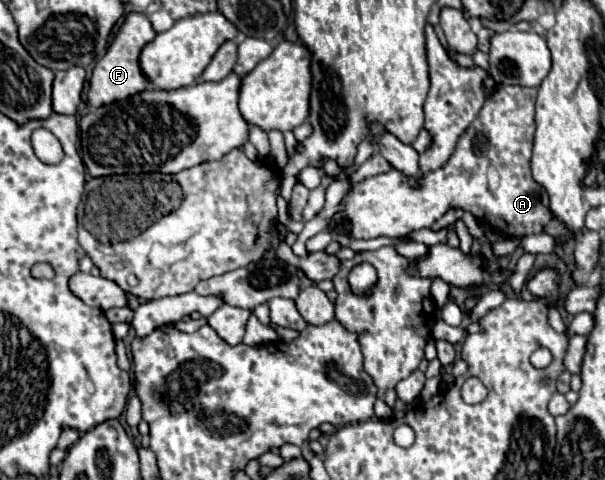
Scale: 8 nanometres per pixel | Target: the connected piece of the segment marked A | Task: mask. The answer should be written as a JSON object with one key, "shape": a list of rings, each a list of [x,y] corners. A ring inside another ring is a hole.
{"shape":[[[496,85],[492,95],[486,99],[478,117],[466,127],[460,135],[458,145],[446,165],[436,171],[420,175],[418,187],[412,187],[400,171],[390,169],[388,173],[374,175],[356,183],[346,199],[344,209],[336,213],[340,221],[344,215],[352,221],[352,231],[348,231],[356,239],[374,239],[380,235],[386,237],[406,237],[414,231],[432,227],[440,217],[444,217],[450,209],[462,209],[472,213],[484,227],[494,231],[500,237],[526,237],[532,233],[540,233],[542,227],[552,219],[548,211],[548,195],[546,191],[532,181],[530,175],[530,157],[532,157],[532,139],[534,139],[534,101],[538,89],[520,87],[520,85]]]}

